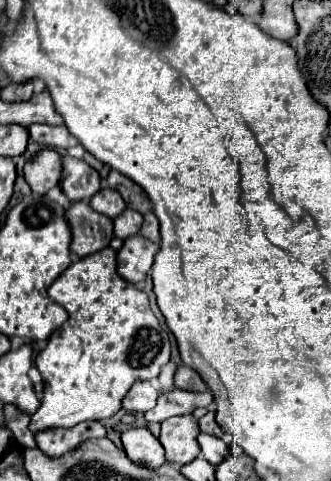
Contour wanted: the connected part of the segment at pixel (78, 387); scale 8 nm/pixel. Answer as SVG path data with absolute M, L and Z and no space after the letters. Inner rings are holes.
M105 247L67 267L49 287L49 297L69 311L69 319L49 337L45 349L35 361L39 373L43 375L45 393L39 411L31 417L29 427L33 433L49 427L75 427L81 421L101 421L115 415L121 409L121 399L127 395L129 387L133 387L135 381L157 379L161 367L169 361L167 331L161 329L157 317L153 315L147 293L117 275L115 251L111 247Z

